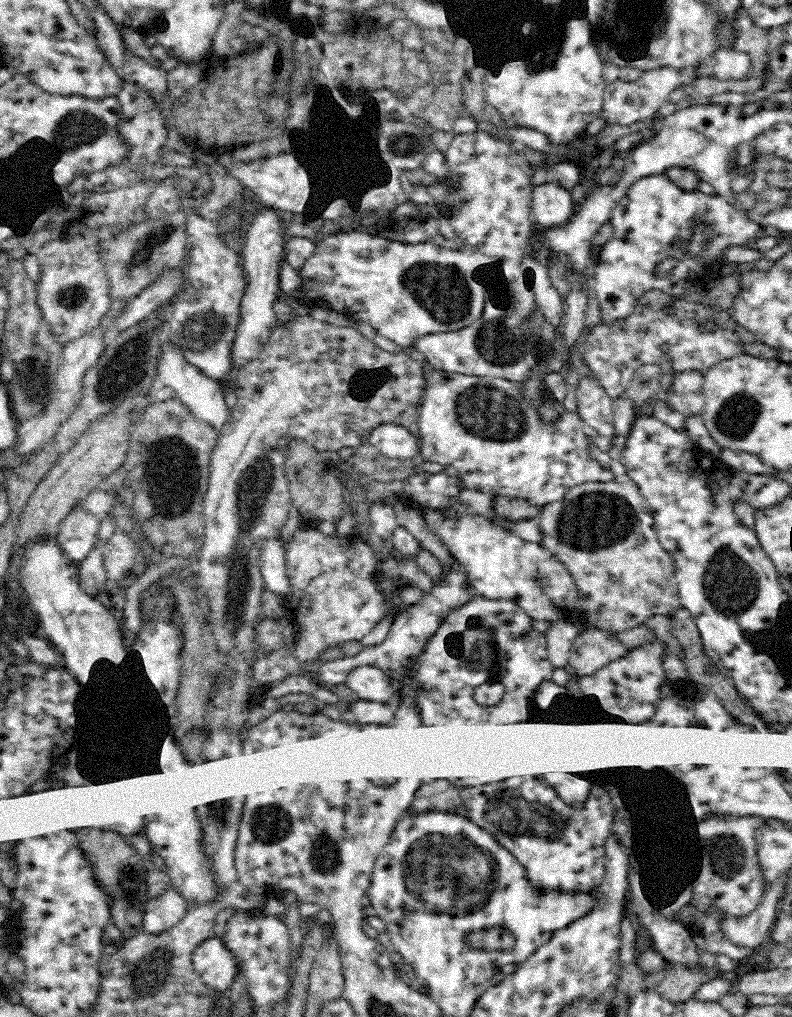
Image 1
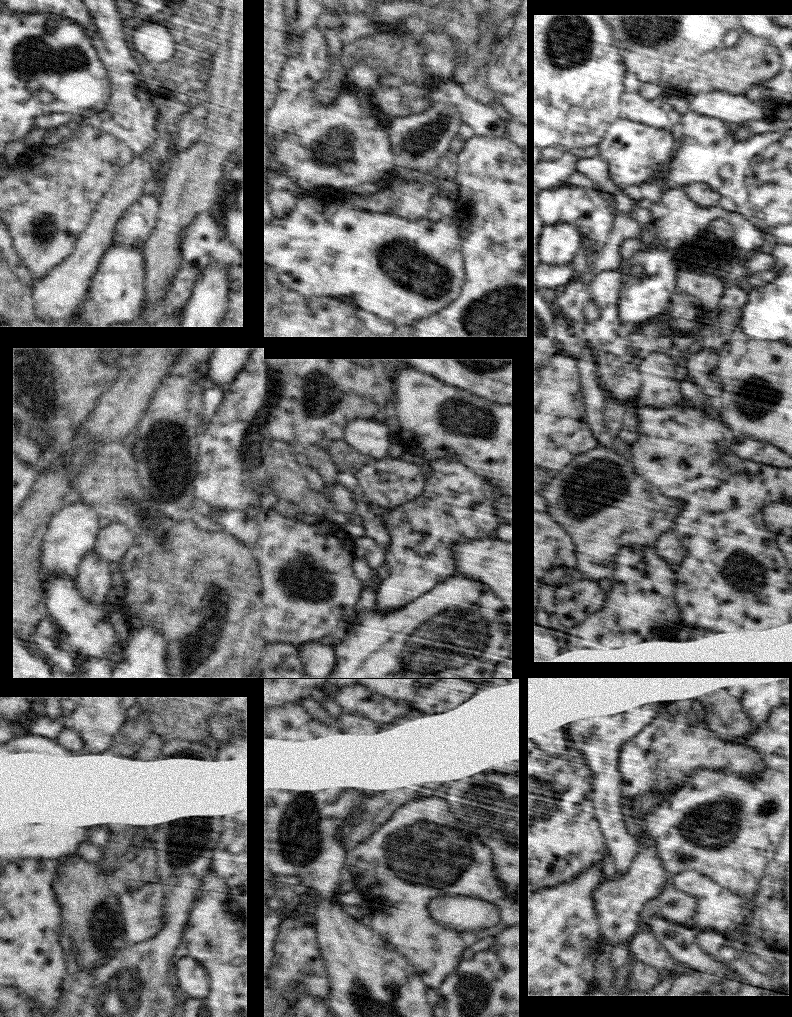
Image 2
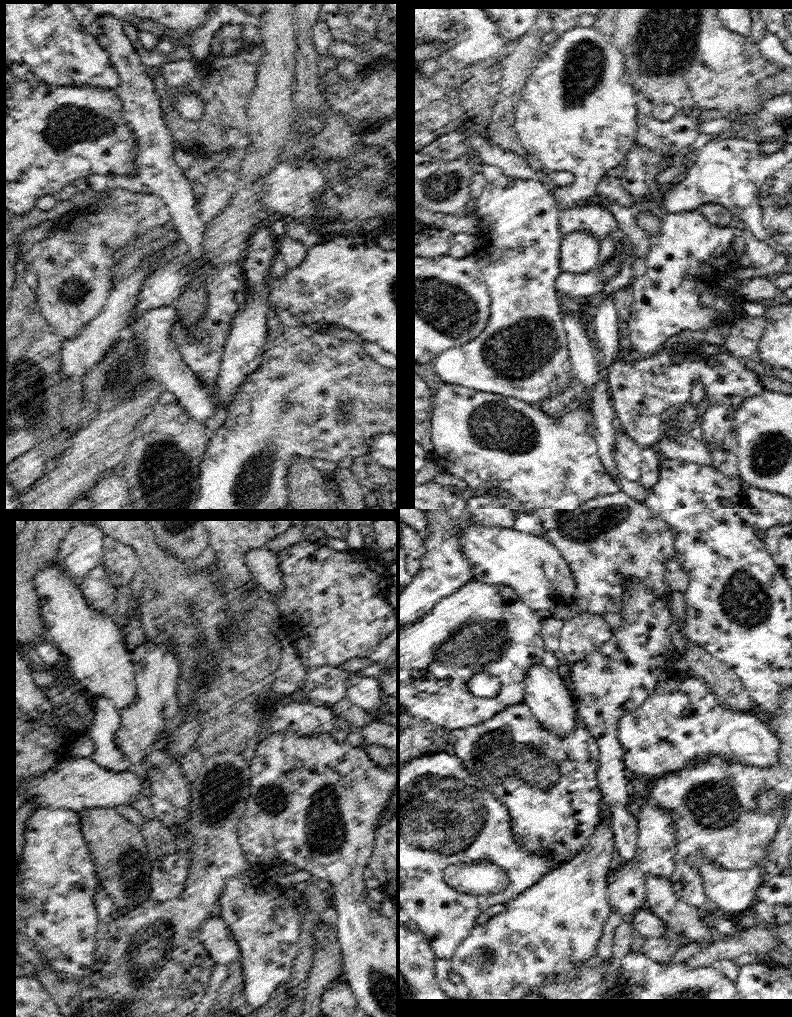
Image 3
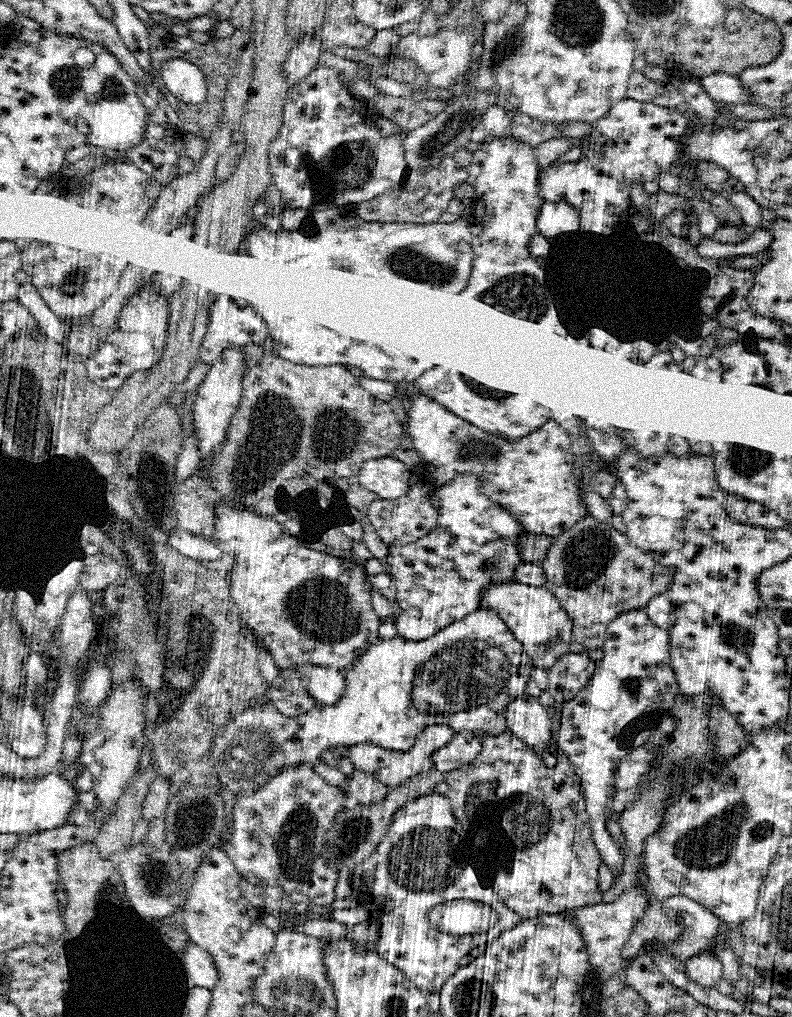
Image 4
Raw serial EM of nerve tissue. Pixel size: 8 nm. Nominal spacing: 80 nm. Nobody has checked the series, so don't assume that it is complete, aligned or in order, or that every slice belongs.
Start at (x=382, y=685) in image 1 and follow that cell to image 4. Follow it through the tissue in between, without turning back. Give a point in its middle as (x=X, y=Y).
(x=326, y=684)

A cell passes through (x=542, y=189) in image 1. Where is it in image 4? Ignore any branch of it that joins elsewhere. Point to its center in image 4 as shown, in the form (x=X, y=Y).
(x=558, y=220)

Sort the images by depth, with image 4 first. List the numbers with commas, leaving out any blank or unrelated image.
4, 2, 3, 1

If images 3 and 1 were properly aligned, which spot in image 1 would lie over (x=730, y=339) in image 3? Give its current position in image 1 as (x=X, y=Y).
(x=699, y=298)

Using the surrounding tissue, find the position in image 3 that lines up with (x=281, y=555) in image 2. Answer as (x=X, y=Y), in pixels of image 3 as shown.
(x=317, y=578)

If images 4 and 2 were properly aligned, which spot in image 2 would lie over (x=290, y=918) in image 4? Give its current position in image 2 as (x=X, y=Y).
(x=291, y=899)

